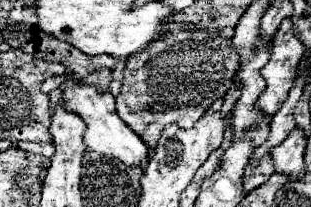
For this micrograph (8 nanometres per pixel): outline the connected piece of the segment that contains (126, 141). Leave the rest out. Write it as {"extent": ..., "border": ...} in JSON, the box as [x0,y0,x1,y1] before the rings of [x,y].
{"extent":[61,73,149,165],"border":[[[69,73],[69,79],[61,85],[63,91],[63,105],[65,109],[77,113],[85,125],[85,145],[101,155],[109,155],[115,157],[119,161],[123,161],[125,165],[141,165],[141,161],[145,161],[149,157],[149,149],[147,145],[121,121],[121,117],[115,111],[115,97],[109,91],[97,91],[95,85],[81,85],[73,73]]]}

